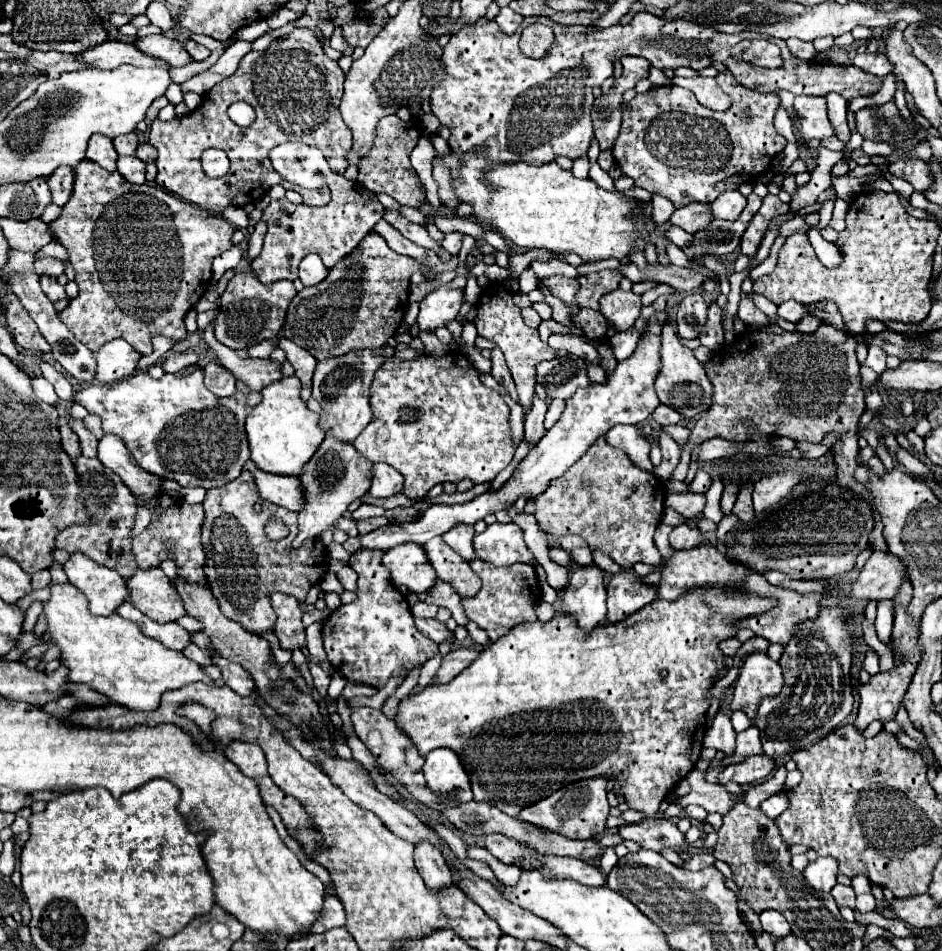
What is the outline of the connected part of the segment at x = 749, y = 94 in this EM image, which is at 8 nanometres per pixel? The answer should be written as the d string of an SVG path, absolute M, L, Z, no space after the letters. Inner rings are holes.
M723 72L717 78L723 90L733 98L733 106L727 112L713 112L701 106L693 92L679 86L651 88L643 94L637 94L629 104L623 104L621 132L613 144L615 162L621 166L625 176L635 180L635 186L651 194L665 196L675 204L675 208L691 202L711 202L725 190L735 190L743 182L755 182L759 176L771 170L773 156L777 156L787 144L787 140L773 126L775 112L781 108L781 100L775 92L761 94L743 88L731 76L731 72Z

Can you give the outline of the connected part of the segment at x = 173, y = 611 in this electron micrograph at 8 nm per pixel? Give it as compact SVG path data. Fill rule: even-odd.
M161 568L147 572L137 570L135 576L127 580L127 588L131 604L159 624L175 622L187 614L175 586Z

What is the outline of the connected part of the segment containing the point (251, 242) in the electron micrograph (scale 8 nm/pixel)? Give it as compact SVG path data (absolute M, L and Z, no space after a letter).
M257 222L257 226L255 226L253 234L251 234L251 236L249 236L249 240L247 240L247 256L245 256L245 260L247 260L247 262L251 262L253 258L257 258L257 256L259 256L261 246L263 246L263 236L265 236L265 232L267 232L265 222Z

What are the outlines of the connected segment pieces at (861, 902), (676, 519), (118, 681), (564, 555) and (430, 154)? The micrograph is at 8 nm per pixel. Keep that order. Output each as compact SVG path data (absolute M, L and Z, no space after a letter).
M867 892L867 894L857 894L857 910L863 912L863 914L875 910L875 898L873 898L871 892Z
M666 507L663 510L662 522L666 525L676 527L685 522L685 518L672 508Z
M51 584L51 600L43 602L49 634L63 650L61 664L71 668L69 680L87 684L105 694L115 704L131 710L155 710L161 692L174 690L191 682L211 682L209 674L183 652L169 650L161 642L147 638L137 624L115 616L95 616L87 608L87 600L73 584Z
M550 547L549 557L551 560L562 566L568 566L571 563L570 555L561 548Z
M423 136L419 140L419 144L415 146L415 150L411 152L411 164L413 164L419 180L425 186L425 194L427 194L427 200L429 200L431 208L437 212L437 216L441 216L445 212L445 208L443 208L443 204L441 204L441 200L437 196L437 188L439 186L437 186L437 182L431 176L431 162L433 162L433 158L435 158L435 148L429 142L429 136Z

